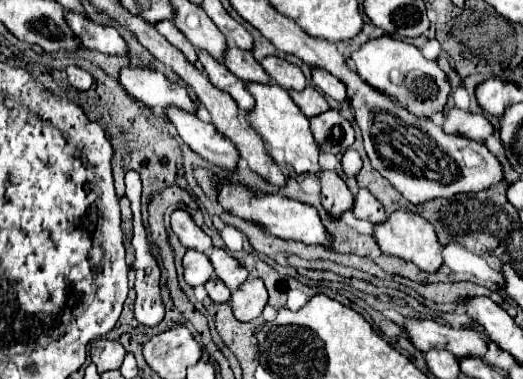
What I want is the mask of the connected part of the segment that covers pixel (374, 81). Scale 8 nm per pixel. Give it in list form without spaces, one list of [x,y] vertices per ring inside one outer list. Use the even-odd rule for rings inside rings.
[[[380,36],[368,40],[356,52],[352,52],[352,60],[356,62],[358,74],[366,84],[394,98],[398,104],[402,104],[402,108],[414,112],[414,116],[430,118],[432,114],[444,110],[450,94],[450,82],[440,66],[434,60],[426,60],[416,46],[396,40],[392,36]],[[392,76],[398,78],[392,80]]]

